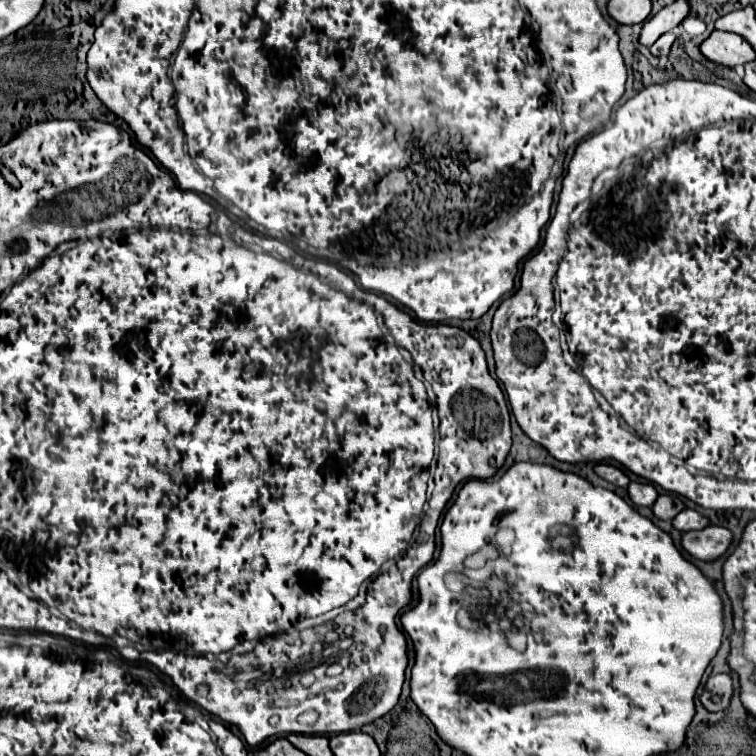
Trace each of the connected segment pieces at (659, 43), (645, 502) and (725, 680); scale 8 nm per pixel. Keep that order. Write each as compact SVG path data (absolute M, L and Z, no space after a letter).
M666 32L666 34L662 34L652 46L650 46L650 52L654 54L654 56L668 56L668 52L670 52L670 48L672 48L672 44L676 42L676 34L674 32Z
M630 482L628 494L636 506L652 506L652 502L658 498L656 488L644 482Z
M716 674L716 676L708 678L700 700L706 706L706 710L720 712L720 710L726 710L730 706L732 694L734 694L732 676L730 674Z

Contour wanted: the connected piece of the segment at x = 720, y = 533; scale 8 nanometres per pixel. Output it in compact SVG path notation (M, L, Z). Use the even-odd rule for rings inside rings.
M706 526L704 530L692 530L682 536L682 546L698 560L716 560L732 544L732 532L722 526Z

